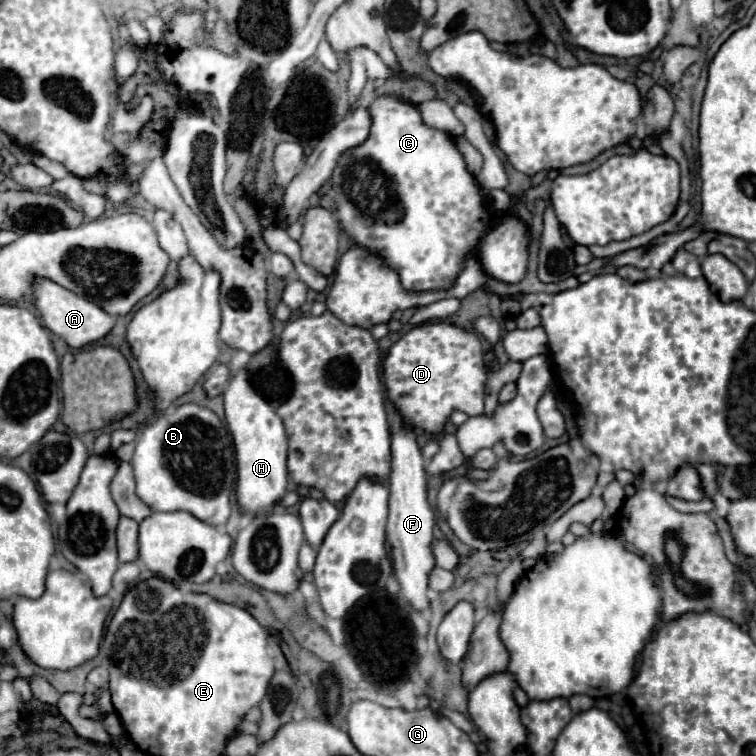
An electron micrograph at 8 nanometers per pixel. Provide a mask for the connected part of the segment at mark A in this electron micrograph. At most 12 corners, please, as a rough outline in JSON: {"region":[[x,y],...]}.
{"region":[[33,278],[43,324],[75,350],[101,340],[115,318],[97,304]]}

